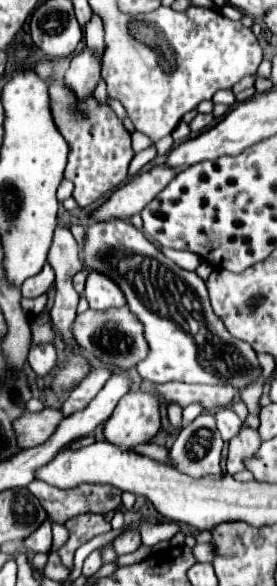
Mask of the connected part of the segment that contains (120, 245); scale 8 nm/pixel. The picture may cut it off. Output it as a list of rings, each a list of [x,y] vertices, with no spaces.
[[[123,219],[91,223],[83,243],[83,265],[111,277],[121,287],[131,313],[141,321],[149,343],[147,359],[137,365],[143,379],[151,383],[227,383],[241,389],[259,377],[255,351],[227,333],[209,305],[205,281],[197,273],[177,267],[131,223]]]

